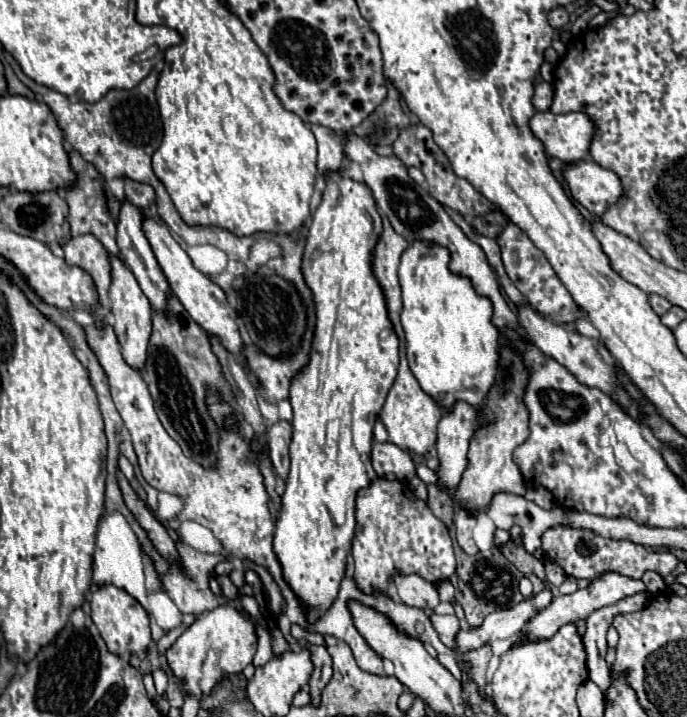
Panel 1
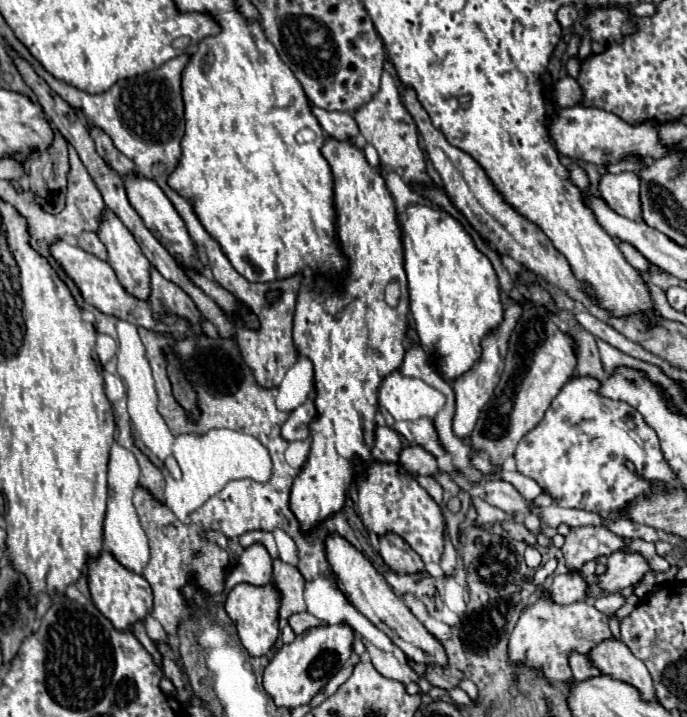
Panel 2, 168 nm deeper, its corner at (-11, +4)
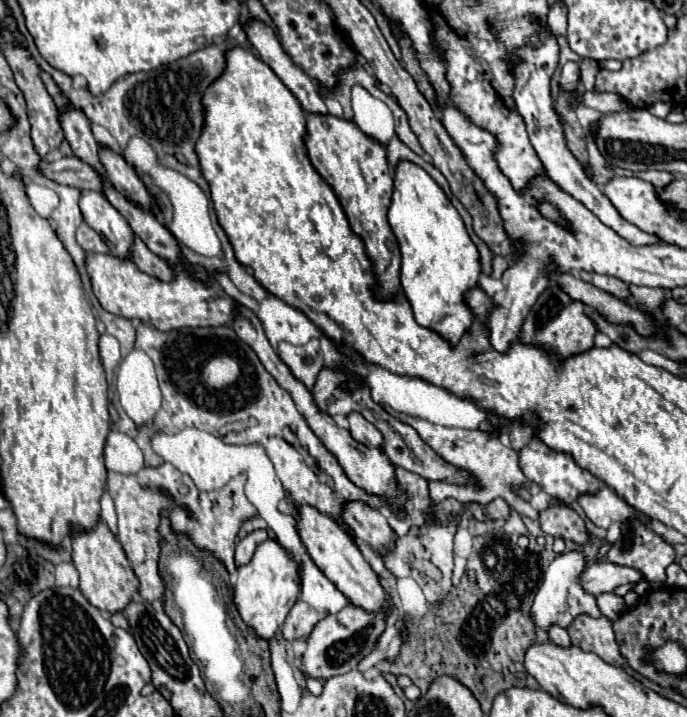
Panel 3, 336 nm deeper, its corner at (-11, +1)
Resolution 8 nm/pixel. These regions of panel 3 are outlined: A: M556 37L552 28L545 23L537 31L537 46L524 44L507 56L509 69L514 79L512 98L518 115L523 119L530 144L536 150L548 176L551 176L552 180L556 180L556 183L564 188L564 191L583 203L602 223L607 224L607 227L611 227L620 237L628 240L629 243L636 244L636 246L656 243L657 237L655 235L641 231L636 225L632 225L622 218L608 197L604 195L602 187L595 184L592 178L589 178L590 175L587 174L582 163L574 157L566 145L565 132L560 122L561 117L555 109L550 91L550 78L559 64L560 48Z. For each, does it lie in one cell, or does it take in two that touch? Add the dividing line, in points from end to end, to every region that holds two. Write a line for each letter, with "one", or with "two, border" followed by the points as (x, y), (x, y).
A: one

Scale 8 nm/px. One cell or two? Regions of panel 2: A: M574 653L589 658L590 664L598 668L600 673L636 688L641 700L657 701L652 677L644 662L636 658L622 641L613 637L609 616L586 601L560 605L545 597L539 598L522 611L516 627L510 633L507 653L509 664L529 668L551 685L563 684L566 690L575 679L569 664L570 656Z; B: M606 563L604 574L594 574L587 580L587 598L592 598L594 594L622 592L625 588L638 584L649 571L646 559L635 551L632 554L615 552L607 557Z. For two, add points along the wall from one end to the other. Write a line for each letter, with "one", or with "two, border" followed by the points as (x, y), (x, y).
A: two, border (613, 637), (598, 643), (587, 654), (587, 657)
B: one

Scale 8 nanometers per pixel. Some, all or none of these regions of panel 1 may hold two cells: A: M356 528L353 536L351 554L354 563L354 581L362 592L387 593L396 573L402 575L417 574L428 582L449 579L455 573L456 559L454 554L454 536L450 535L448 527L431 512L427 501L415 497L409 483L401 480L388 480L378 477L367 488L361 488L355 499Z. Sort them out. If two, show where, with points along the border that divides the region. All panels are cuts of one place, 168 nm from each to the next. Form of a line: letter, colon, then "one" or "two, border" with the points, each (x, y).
A: one

